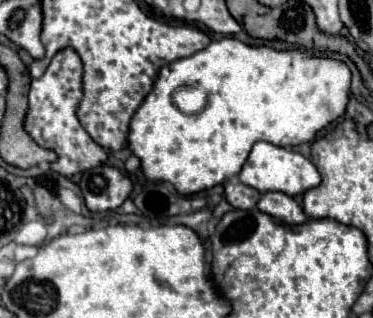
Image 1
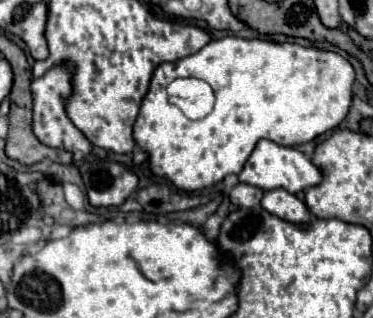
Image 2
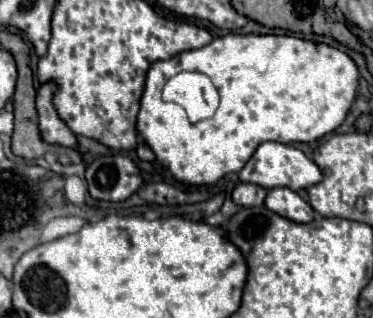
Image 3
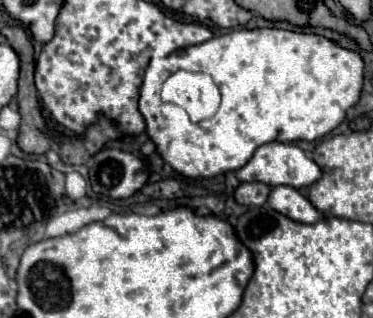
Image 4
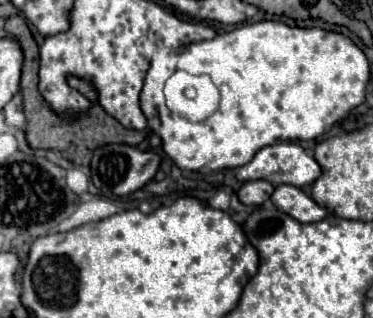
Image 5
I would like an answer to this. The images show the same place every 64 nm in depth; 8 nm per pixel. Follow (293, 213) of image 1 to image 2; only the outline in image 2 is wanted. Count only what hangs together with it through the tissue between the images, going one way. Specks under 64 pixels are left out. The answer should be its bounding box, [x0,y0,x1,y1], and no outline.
[262,190,310,224]

